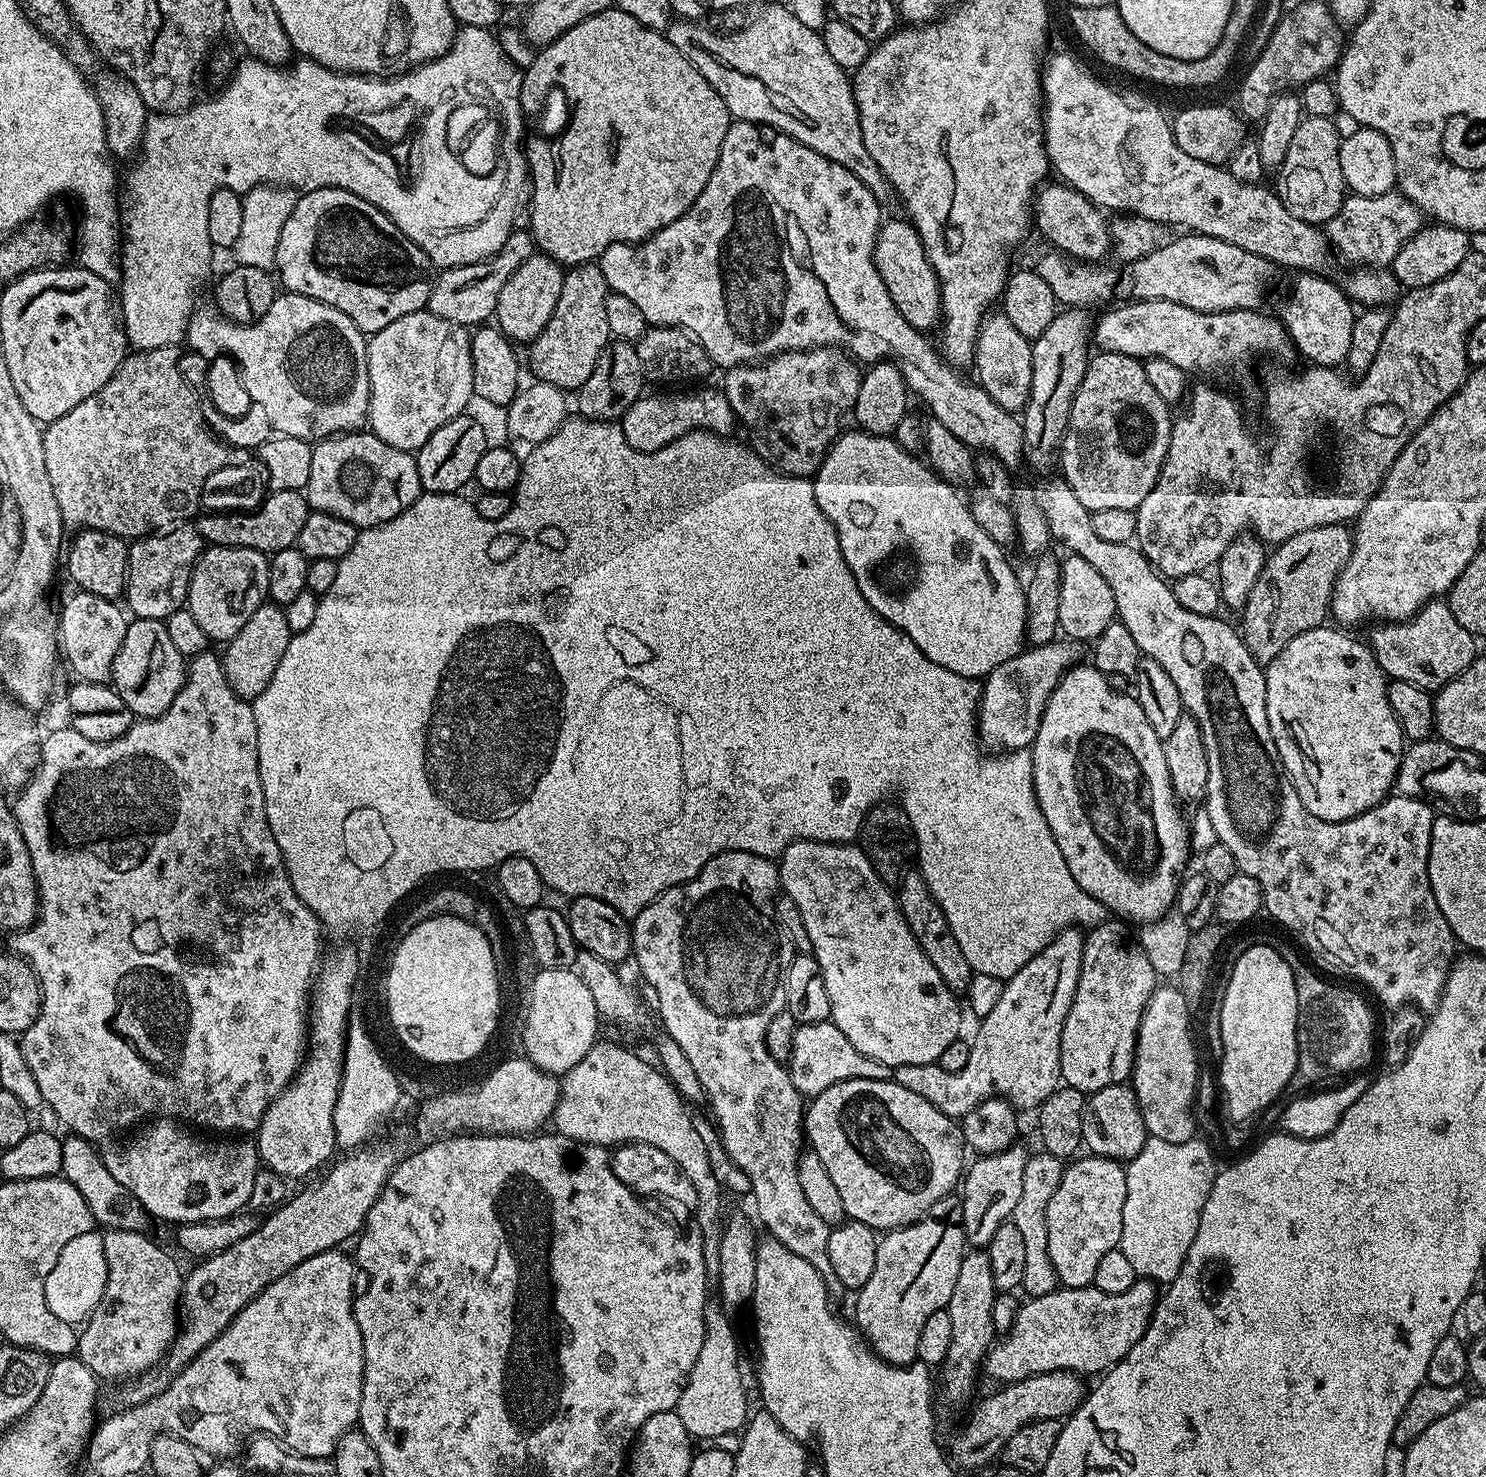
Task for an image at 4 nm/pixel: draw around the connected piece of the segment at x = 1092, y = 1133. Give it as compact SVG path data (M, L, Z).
M1122 1083L1091 1093L1084 1102L1082 1134L1083 1147L1093 1156L1121 1162L1134 1159L1149 1137L1134 1090L1127 1083Z

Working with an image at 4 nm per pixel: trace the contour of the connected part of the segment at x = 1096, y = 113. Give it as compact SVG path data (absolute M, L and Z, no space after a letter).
M1075 55L1060 56L1060 60L1052 60L1052 68L1048 68L1048 92L1042 96L1042 127L1044 130L1044 148L1048 151L1048 163L1054 169L1061 181L1068 187L1078 190L1088 200L1091 200L1097 208L1109 210L1113 208L1116 214L1131 214L1141 216L1144 219L1152 221L1156 226L1169 226L1168 224L1181 224L1181 229L1189 233L1200 233L1202 235L1213 236L1222 239L1224 242L1233 243L1234 246L1241 247L1250 254L1260 255L1268 259L1275 266L1284 268L1297 268L1295 271L1300 274L1320 274L1325 270L1330 257L1330 248L1326 243L1326 236L1319 227L1308 225L1299 218L1294 218L1286 206L1282 204L1276 192L1271 187L1264 188L1259 183L1243 184L1237 178L1231 176L1227 167L1219 164L1207 164L1198 162L1198 158L1190 158L1186 150L1182 150L1176 145L1176 140L1172 137L1172 125L1169 117L1163 116L1156 108L1139 108L1136 104L1131 104L1128 100L1123 100L1114 89L1108 84L1103 84L1096 76L1091 76L1078 61Z

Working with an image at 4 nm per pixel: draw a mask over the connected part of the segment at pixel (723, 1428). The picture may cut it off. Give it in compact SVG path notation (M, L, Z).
M709 1306L704 1309L704 1337L702 1350L694 1361L694 1370L690 1370L690 1378L682 1390L682 1398L678 1398L675 1412L682 1418L682 1426L700 1442L716 1442L719 1436L728 1436L731 1432L739 1433L747 1424L750 1415L748 1408L748 1392L744 1389L744 1380L740 1377L740 1346L736 1342L736 1332L732 1329L729 1313L720 1306Z

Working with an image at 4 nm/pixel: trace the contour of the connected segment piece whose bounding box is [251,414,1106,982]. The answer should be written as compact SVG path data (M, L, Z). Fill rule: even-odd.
M576 414L566 419L552 437L535 445L528 457L523 457L520 480L516 483L512 496L512 509L510 514L506 514L506 518L482 518L475 503L459 494L422 494L410 507L402 510L402 514L390 518L390 522L363 529L357 535L354 546L350 546L350 550L338 561L338 575L334 578L334 586L330 586L330 590L326 590L318 599L318 614L314 617L310 630L292 635L290 646L286 646L286 654L282 654L282 662L278 662L278 670L274 670L274 678L270 678L270 686L266 686L266 690L262 690L262 694L258 694L256 699L251 701L254 722L258 726L258 774L262 778L266 822L270 822L270 830L274 834L274 842L278 842L278 850L282 850L294 894L302 898L304 905L318 919L322 916L323 920L336 918L336 925L332 928L344 928L344 932L348 932L348 928L367 929L373 922L380 920L380 916L384 916L384 908L389 908L392 900L398 899L400 892L407 890L408 884L416 881L416 876L424 876L424 872L432 872L432 868L444 868L448 874L492 870L511 856L530 858L530 862L534 862L534 870L542 874L545 885L551 891L553 888L554 891L568 896L567 898L598 898L614 906L618 914L631 918L637 916L647 904L657 900L666 890L693 880L704 869L706 862L710 862L710 858L718 854L749 852L776 858L786 850L786 846L796 840L851 844L859 837L860 828L864 825L864 818L870 809L889 798L898 798L900 807L910 818L915 847L920 847L918 871L938 906L942 906L942 914L946 914L946 922L950 922L950 930L954 930L954 938L958 938L958 946L962 946L962 954L966 954L966 962L970 962L973 972L994 974L994 978L1006 982L1014 974L1018 974L1018 970L1022 970L1022 966L1026 966L1026 962L1030 962L1030 958L1034 958L1034 954L1043 950L1064 928L1079 926L1081 929L1091 930L1104 923L1106 910L1090 894L1086 894L1086 890L1082 890L1078 882L1074 882L1074 874L1070 874L1070 866L1066 866L1066 858L1062 858L1062 850L1058 850L1058 842L1054 842L1054 834L1050 826L1046 826L1046 818L1038 806L1034 790L1031 751L1027 748L1008 750L997 755L1000 756L997 760L992 756L980 756L978 709L981 685L975 679L954 674L954 670L946 670L946 666L938 666L938 662L930 662L930 658L926 658L926 654L922 654L922 650L914 646L908 635L881 618L872 609L870 602L862 598L858 582L854 582L854 574L850 574L850 566L846 566L846 558L842 558L838 534L830 518L822 514L822 506L818 506L814 498L814 486L809 477L786 476L777 472L757 452L752 451L747 443L739 444L732 439L718 436L714 432L687 432L662 450L639 452L630 446L630 442L626 442L619 423L610 420L586 420ZM352 920L364 922L364 927L358 924L354 926Z

